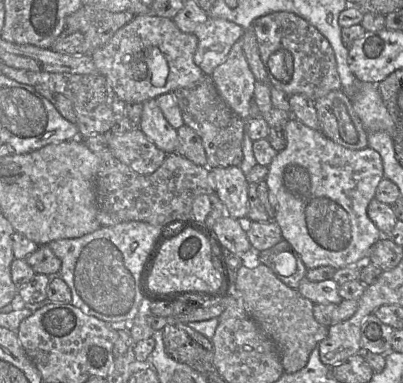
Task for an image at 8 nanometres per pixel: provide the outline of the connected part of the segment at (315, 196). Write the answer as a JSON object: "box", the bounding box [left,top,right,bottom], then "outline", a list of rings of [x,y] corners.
{"box":[265,117,383,269],"outline":[[[291,117],[284,125],[286,146],[276,153],[268,165],[265,178],[274,196],[274,221],[281,229],[282,237],[300,256],[307,269],[331,266],[339,269],[359,266],[364,262],[368,249],[381,237],[381,231],[367,215],[369,202],[375,197],[378,183],[383,179],[381,156],[370,147],[351,150]]]}

